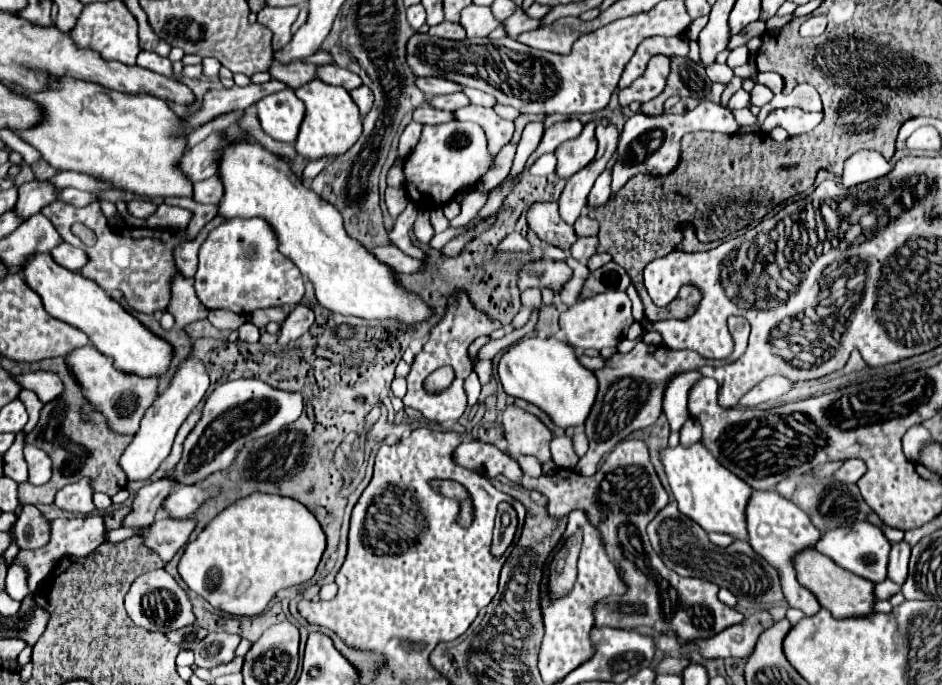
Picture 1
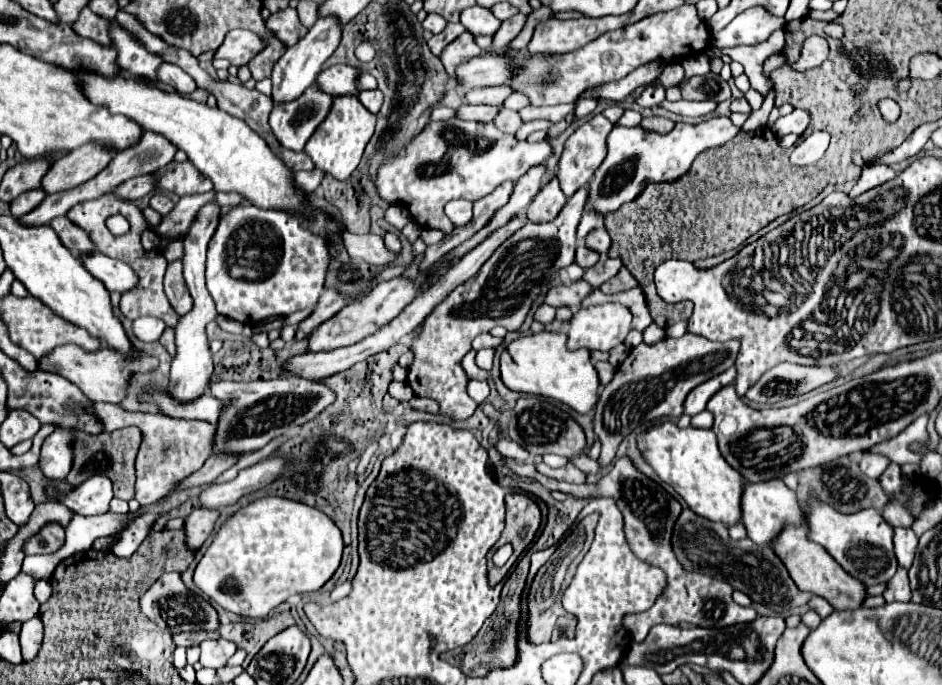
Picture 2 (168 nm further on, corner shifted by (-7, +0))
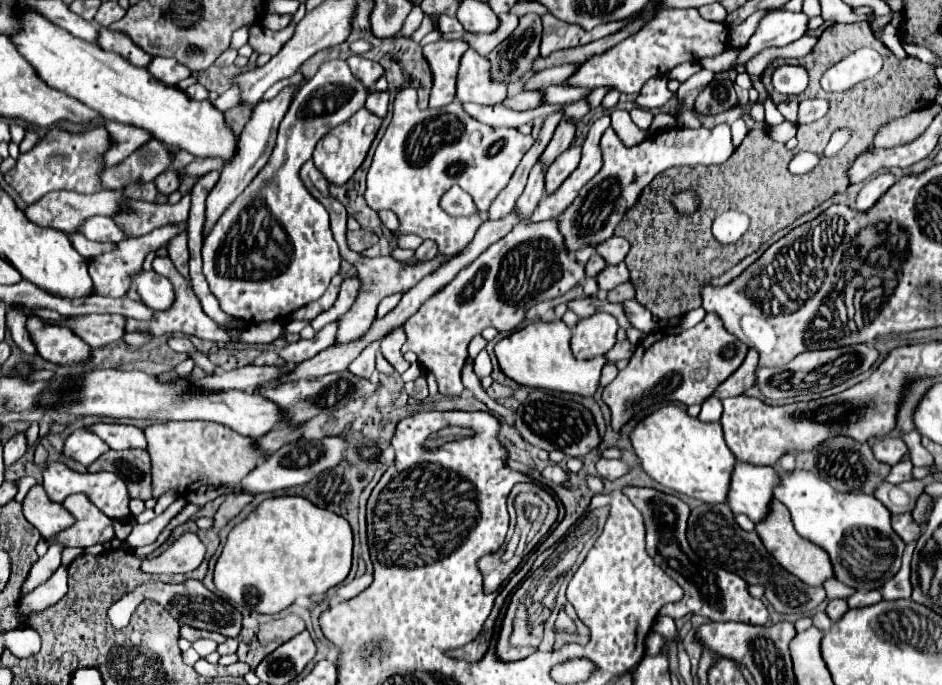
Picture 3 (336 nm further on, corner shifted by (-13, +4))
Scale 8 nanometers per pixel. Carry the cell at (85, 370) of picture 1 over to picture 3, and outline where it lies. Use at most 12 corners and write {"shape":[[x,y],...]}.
{"shape":[[27,316],[39,356],[53,364],[89,358],[89,346],[57,326]]}

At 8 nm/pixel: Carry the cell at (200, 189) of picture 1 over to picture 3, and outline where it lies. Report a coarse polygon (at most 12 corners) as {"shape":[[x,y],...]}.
{"shape":[[157,228],[89,258],[93,294],[123,298],[145,256],[185,230]]}

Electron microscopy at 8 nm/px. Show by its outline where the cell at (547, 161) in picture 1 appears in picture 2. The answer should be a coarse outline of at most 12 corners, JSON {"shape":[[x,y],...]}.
{"shape":[[491,122],[427,124],[377,190],[445,234],[443,206],[553,156]]}

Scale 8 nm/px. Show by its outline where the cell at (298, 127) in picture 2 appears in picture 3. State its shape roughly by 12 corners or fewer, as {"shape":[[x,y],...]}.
{"shape":[[319,66],[203,238],[225,314],[279,320],[341,254],[299,170],[373,88]]}

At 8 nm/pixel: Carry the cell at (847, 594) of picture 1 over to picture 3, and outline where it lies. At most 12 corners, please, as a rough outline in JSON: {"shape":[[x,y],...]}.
{"shape":[[771,500],[755,526],[767,552],[809,586],[833,578],[823,548],[801,538]]}

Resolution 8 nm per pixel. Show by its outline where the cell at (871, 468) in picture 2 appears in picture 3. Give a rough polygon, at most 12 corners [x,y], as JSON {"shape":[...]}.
{"shape":[[883,436],[873,442],[877,460],[895,466],[907,452],[901,438]]}

